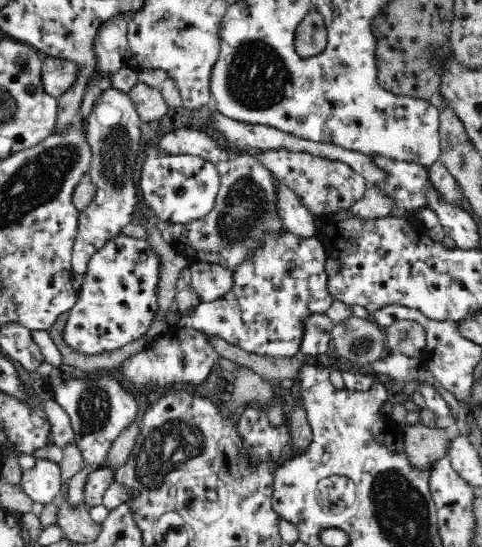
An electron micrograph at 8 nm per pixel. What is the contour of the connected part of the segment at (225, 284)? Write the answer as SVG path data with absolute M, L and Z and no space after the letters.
M192 262L189 265L190 284L198 294L200 302L207 304L223 299L233 293L234 272L219 264Z

